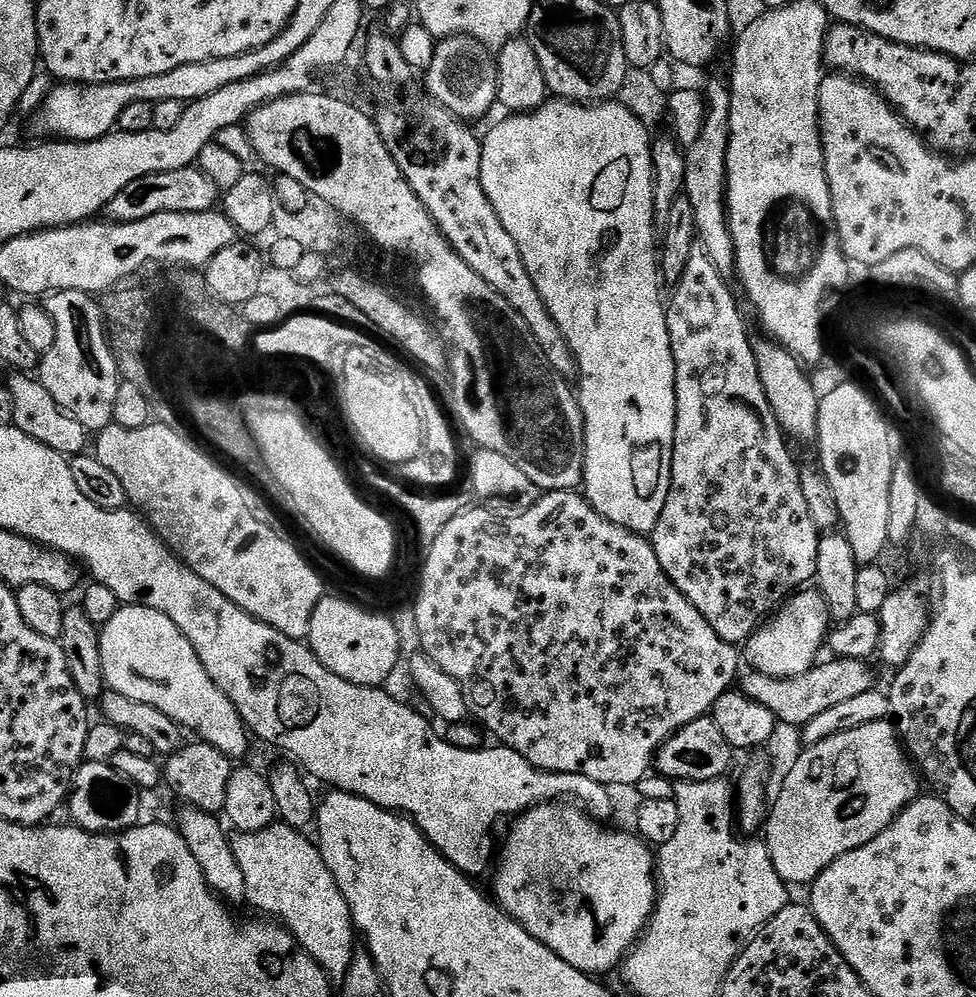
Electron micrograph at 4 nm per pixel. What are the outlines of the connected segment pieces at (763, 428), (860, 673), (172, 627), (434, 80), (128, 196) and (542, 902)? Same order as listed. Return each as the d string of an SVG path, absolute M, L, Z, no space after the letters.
M696 246L693 253L690 254L690 260L686 265L686 270L682 273L681 280L671 289L672 300L670 296L666 304L670 342L676 363L676 425L674 426L670 494L666 498L666 506L658 518L656 529L650 534L650 539L652 549L658 554L658 562L662 562L662 570L666 570L674 586L678 586L678 590L694 605L698 614L702 614L702 618L710 622L718 638L722 638L727 644L740 646L752 637L753 632L760 627L765 617L775 613L789 596L803 589L807 585L804 583L807 580L809 583L815 577L818 566L818 542L822 532L816 528L806 504L805 495L802 494L801 469L798 465L796 466L792 458L784 429L780 427L774 410L766 398L766 390L762 386L762 378L758 374L758 362L752 349L754 340L753 337L748 337L744 316L740 313L739 306L736 305L736 296L732 293L732 288L728 283L725 276L716 269L707 252Z
M839 658L829 661L829 664L817 663L815 668L806 670L806 674L797 676L767 676L755 670L748 670L748 673L745 671L739 677L738 688L745 696L758 702L758 706L766 706L766 710L770 710L770 714L774 714L781 725L803 726L818 714L846 702L849 698L873 691L871 663Z
M140 604L121 606L114 614L114 618L110 618L110 622L102 625L100 649L104 682L111 691L132 698L134 702L144 702L162 710L162 714L174 718L174 722L181 728L189 733L197 732L200 735L197 737L203 743L218 749L223 756L239 758L247 754L250 736L245 729L244 719L238 714L234 702L230 702L230 698L222 694L222 690L210 678L210 674L206 674L206 666L202 666L186 634L182 634L182 630L178 630L178 626L170 622L166 614L144 608Z
M467 36L441 39L436 45L434 62L426 69L426 76L427 95L465 122L482 119L492 107L497 107L500 99L500 73L493 53Z
M199 167L183 168L153 176L143 176L115 196L106 209L109 221L118 224L142 222L154 214L167 212L211 212L221 203L222 191Z
M556 802L528 809L515 817L513 824L516 825L508 832L504 853L501 856L499 853L495 865L495 903L511 920L542 942L542 946L578 971L600 974L596 972L619 969L626 953L635 945L656 911L658 885L653 849L631 831L607 832L579 807L561 806Z

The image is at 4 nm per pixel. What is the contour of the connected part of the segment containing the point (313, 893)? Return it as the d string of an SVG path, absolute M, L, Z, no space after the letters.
M277 822L269 826L266 830L261 832L236 832L231 837L232 850L234 852L234 858L238 862L238 866L242 866L242 874L246 878L246 900L250 905L253 904L260 912L265 912L265 917L271 918L273 921L279 922L283 927L287 928L291 932L292 937L296 939L296 943L308 953L309 956L313 956L316 959L316 965L324 973L329 976L333 981L343 981L344 975L350 970L350 962L354 955L354 947L352 948L352 936L354 937L354 925L352 922L352 915L350 914L350 906L346 902L346 898L342 894L342 890L338 890L338 882L334 882L334 874L330 874L330 870L326 866L326 862L322 858L319 847L311 839L310 841L304 837L303 831L297 830L281 822Z

